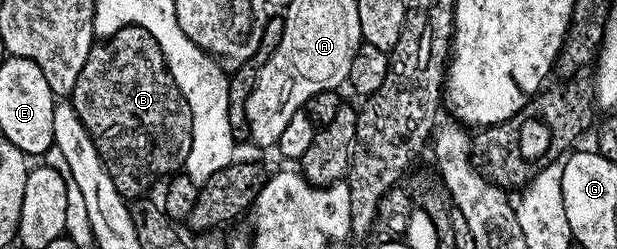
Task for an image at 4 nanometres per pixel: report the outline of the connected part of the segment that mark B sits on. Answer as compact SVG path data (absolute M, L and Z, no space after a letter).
M128 25L94 44L71 100L122 197L144 198L152 179L168 178L184 166L193 142L191 107L169 74L159 43L143 27Z

